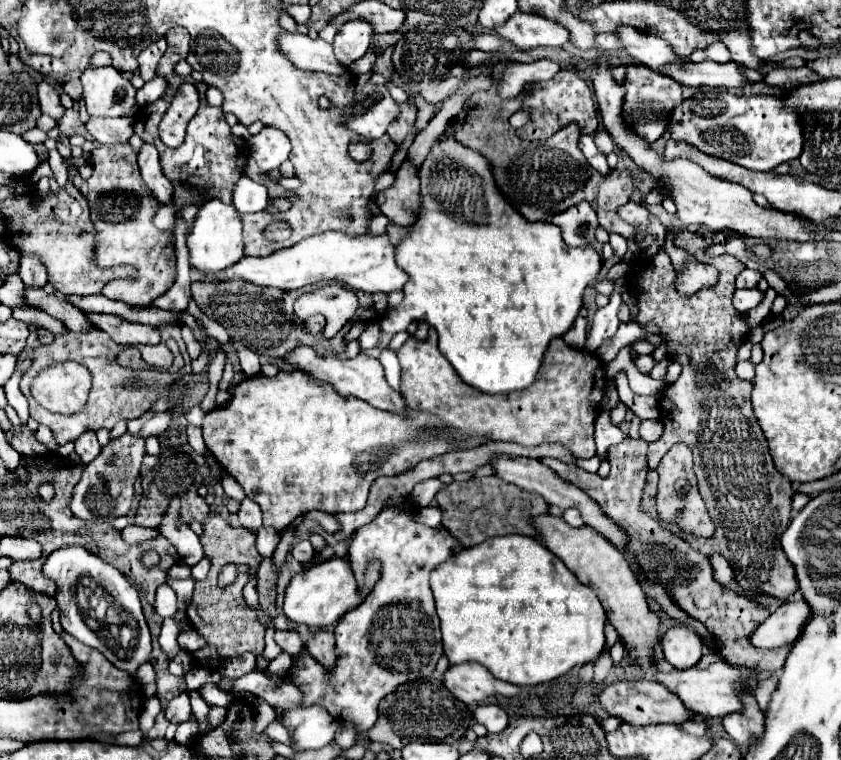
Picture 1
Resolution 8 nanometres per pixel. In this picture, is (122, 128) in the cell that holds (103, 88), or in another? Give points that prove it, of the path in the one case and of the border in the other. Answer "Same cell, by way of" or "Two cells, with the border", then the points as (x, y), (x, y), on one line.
Two cells, with the border (89, 116), (101, 116), (110, 118), (125, 117)

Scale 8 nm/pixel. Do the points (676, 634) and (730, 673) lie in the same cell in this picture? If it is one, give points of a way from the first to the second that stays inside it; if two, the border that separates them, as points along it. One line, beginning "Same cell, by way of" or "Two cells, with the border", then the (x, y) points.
Two cells, with the border (675, 670), (687, 670), (688, 668), (693, 668), (701, 660), (701, 657), (703, 656), (703, 653), (705, 651)

